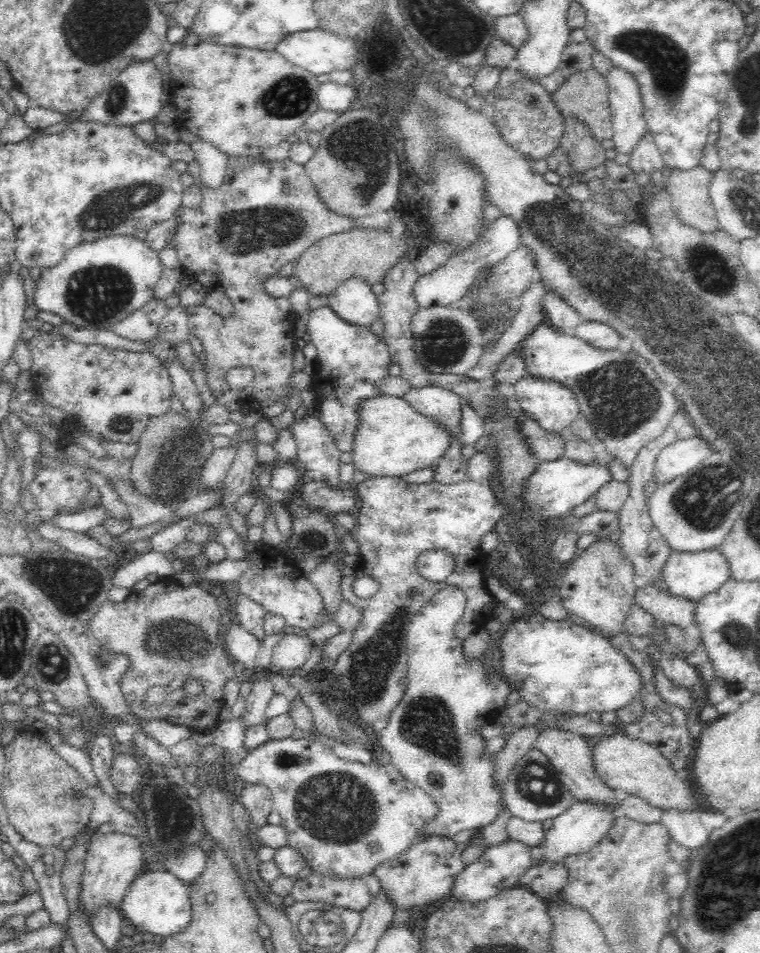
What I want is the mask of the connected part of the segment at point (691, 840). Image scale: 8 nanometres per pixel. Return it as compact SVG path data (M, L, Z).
M666 808L662 811L659 820L681 847L691 850L700 848L708 840L708 830L700 823L698 810L678 810L677 808Z

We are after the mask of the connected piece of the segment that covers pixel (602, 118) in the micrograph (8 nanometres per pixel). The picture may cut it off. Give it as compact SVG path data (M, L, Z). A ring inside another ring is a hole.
M596 69L581 70L571 74L570 78L551 94L551 97L564 118L574 117L582 121L584 125L590 127L594 139L602 141L613 137L607 79L604 79Z

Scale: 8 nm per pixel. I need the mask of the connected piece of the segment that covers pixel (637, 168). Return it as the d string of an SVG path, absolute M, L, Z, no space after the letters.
M646 133L642 140L634 147L627 162L630 171L637 176L639 173L651 175L653 172L662 170L664 164L662 155L652 139L650 133Z

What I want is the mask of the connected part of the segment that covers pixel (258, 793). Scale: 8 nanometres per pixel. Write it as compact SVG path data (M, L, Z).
M241 784L236 788L238 803L250 813L250 821L257 827L266 824L266 817L273 811L272 796L269 788L261 784Z

